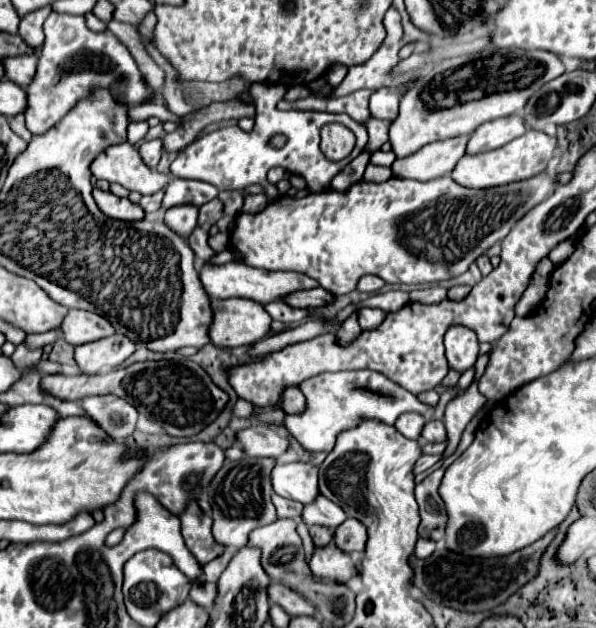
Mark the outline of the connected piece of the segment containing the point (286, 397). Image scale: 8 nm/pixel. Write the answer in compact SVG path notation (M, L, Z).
M291 385L291 387L285 387L283 393L281 393L281 399L279 399L279 405L285 413L301 413L303 411L303 405L305 405L305 397L301 395L299 387Z

